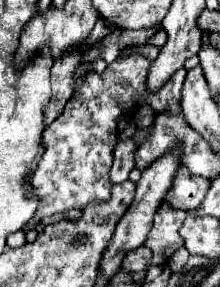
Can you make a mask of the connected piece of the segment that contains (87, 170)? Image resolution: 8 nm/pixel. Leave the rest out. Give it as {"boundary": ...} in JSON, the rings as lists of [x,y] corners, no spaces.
{"boundary":[[[130,54],[126,58],[108,64],[102,74],[86,76],[84,82],[66,102],[62,116],[44,130],[46,152],[30,178],[34,196],[40,198],[36,212],[38,218],[52,216],[56,212],[82,210],[90,202],[108,200],[112,190],[110,168],[112,168],[112,150],[116,146],[116,120],[122,114],[132,114],[142,104],[150,104],[156,112],[168,106],[174,112],[180,112],[181,90],[186,69],[181,68],[175,72],[162,86],[158,96],[150,98],[146,96],[144,90],[148,66],[150,60],[146,60],[140,54]]]}

